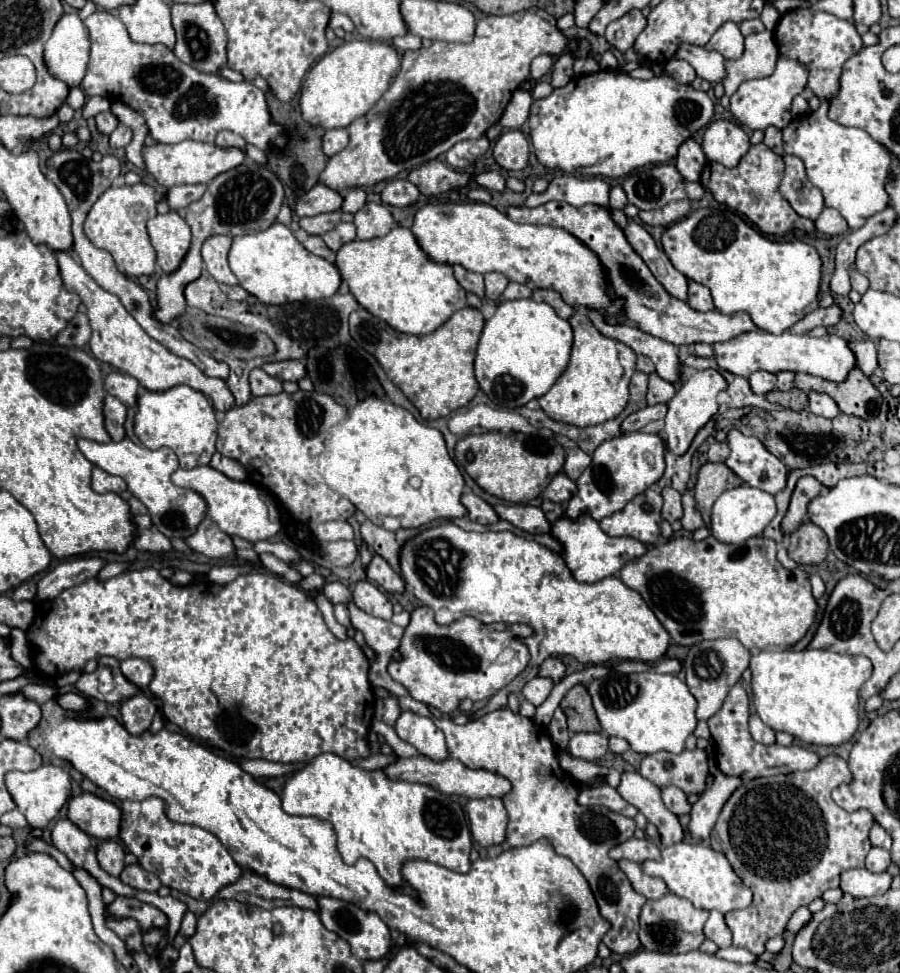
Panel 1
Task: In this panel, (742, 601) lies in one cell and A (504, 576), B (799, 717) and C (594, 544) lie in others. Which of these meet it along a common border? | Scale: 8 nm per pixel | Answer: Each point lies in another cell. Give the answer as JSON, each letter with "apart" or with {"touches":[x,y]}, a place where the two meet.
{"A":{"touches":[647,605]},"B":{"touches":[773,649]},"C":{"touches":[632,560]}}

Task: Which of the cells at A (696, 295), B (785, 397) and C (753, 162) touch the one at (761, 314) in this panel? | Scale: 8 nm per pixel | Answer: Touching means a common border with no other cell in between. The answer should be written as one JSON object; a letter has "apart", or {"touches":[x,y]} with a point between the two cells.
{"A":{"touches":[708,290]},"B":"apart","C":{"touches":[749,222]}}

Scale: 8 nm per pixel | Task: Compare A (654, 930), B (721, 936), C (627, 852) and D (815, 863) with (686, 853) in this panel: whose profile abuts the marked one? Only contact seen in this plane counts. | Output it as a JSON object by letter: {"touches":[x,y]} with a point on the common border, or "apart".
{"A":{"touches":[688,900]},"B":{"touches":[717,910]},"C":{"touches":[653,859]},"D":{"touches":[737,875]}}

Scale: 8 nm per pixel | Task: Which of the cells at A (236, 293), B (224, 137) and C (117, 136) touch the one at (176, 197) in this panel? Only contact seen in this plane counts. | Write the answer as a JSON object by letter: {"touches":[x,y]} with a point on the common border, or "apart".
{"A":"apart","B":"apart","C":"apart"}

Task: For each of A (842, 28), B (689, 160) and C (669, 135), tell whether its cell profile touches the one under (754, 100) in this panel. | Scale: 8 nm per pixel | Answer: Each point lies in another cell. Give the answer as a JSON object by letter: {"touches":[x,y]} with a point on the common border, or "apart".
{"A":{"touches":[800,64]},"B":"apart","C":"apart"}

